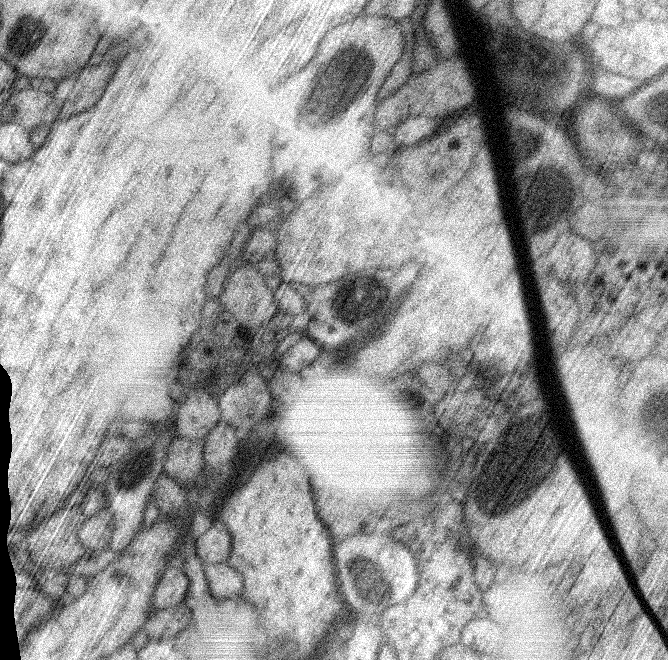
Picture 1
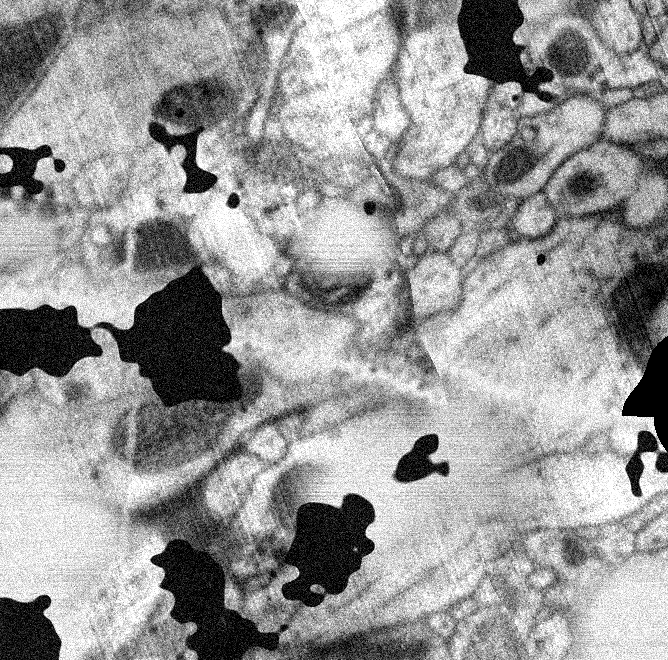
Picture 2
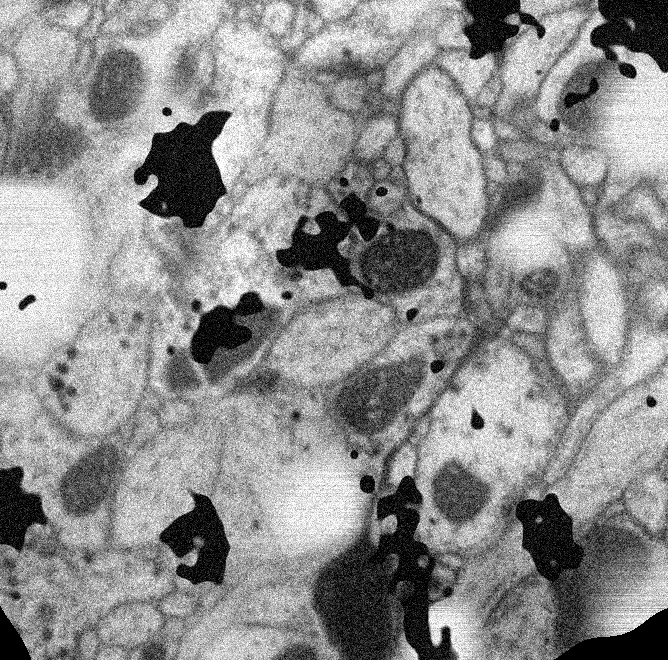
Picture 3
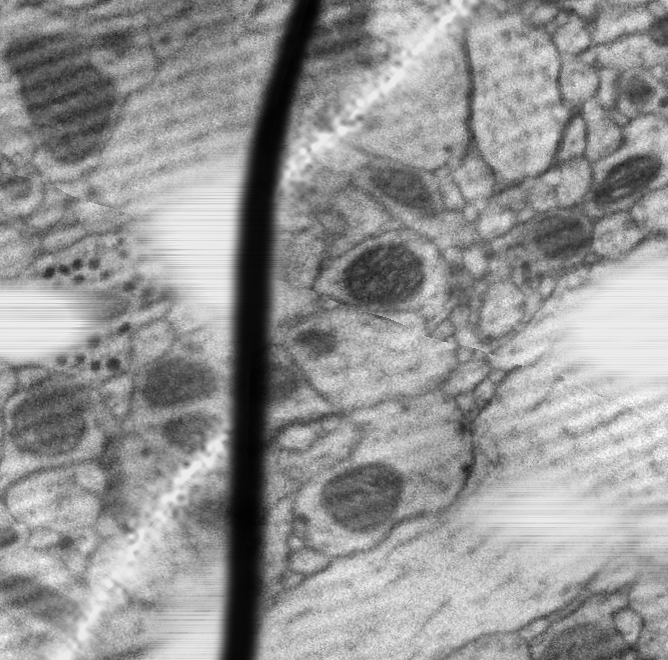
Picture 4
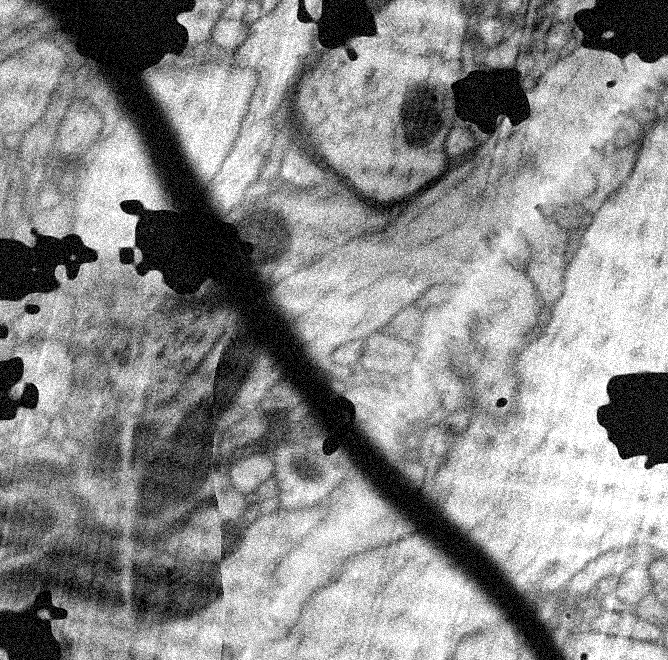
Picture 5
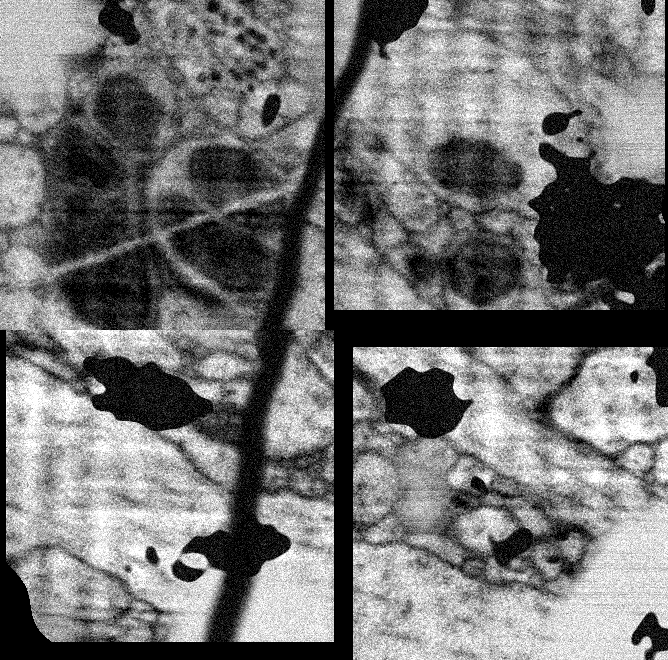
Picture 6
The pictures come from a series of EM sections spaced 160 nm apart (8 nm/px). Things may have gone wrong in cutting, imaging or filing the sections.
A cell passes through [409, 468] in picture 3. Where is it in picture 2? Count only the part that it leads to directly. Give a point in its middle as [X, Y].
[266, 444]

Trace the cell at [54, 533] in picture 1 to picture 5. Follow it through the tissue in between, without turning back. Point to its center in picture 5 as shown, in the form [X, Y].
[613, 171]

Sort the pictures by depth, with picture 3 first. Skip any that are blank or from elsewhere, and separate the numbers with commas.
3, 2, 4, 1, 6, 5

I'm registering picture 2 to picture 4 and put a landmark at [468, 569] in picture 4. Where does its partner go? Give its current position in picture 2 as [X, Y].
[395, 563]

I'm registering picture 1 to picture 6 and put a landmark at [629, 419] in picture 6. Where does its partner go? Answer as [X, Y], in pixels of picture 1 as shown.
[263, 553]

